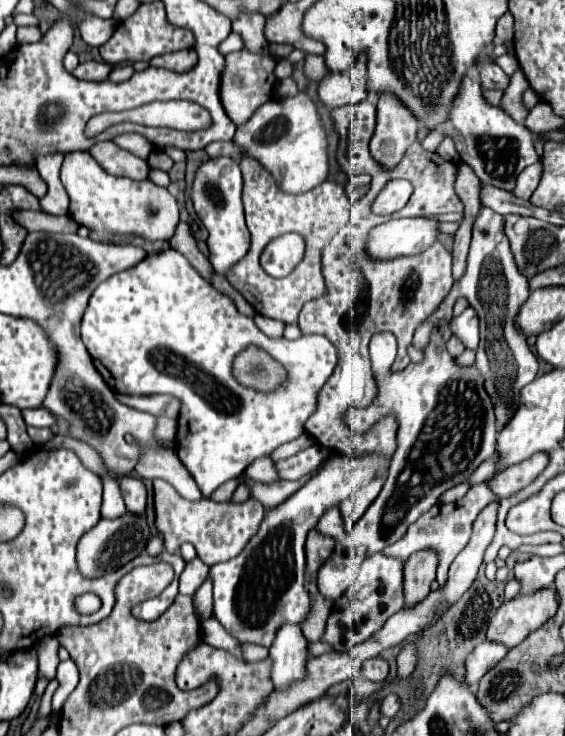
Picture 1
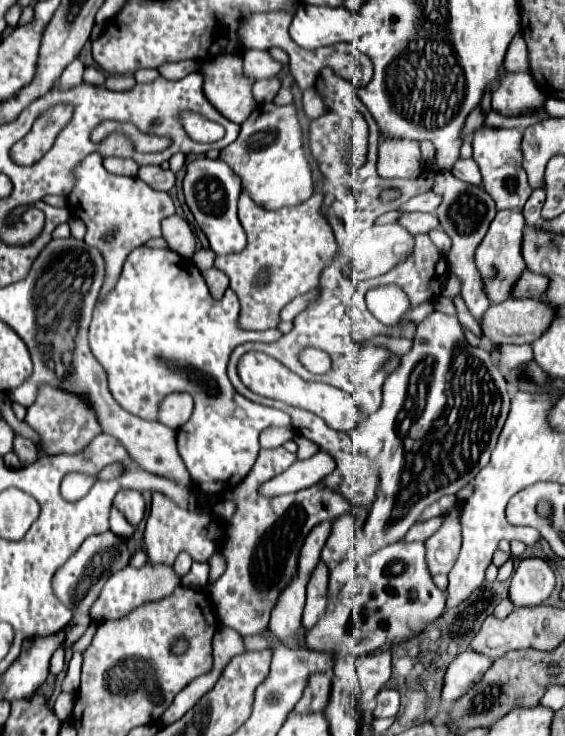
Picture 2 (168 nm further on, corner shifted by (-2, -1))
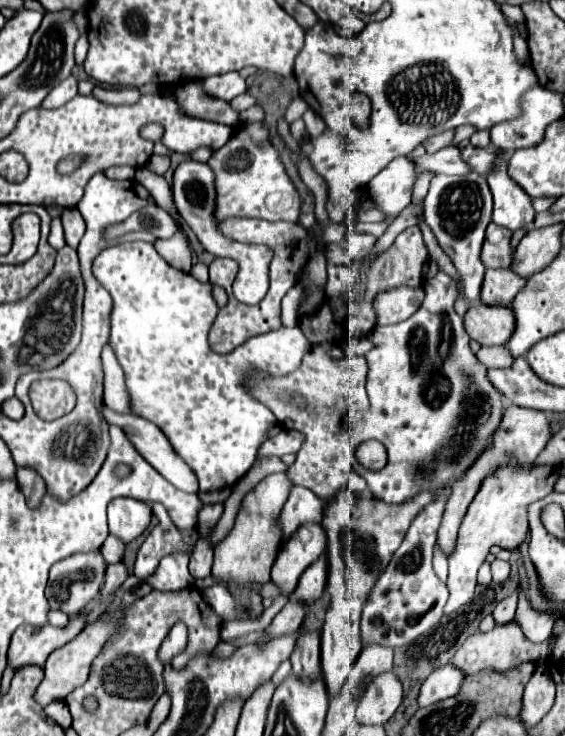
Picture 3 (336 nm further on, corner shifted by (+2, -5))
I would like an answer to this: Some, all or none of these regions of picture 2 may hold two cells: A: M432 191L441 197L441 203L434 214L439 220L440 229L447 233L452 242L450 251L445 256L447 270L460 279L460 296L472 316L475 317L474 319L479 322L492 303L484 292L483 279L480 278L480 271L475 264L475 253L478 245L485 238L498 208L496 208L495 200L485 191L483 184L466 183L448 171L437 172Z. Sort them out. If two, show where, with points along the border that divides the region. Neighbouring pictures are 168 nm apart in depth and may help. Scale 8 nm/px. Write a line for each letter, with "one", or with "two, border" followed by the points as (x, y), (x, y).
A: one

